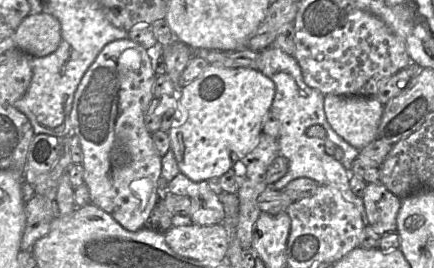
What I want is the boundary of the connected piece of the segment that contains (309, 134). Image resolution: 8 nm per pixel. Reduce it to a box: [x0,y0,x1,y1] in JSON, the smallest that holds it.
[257,45,369,226]

